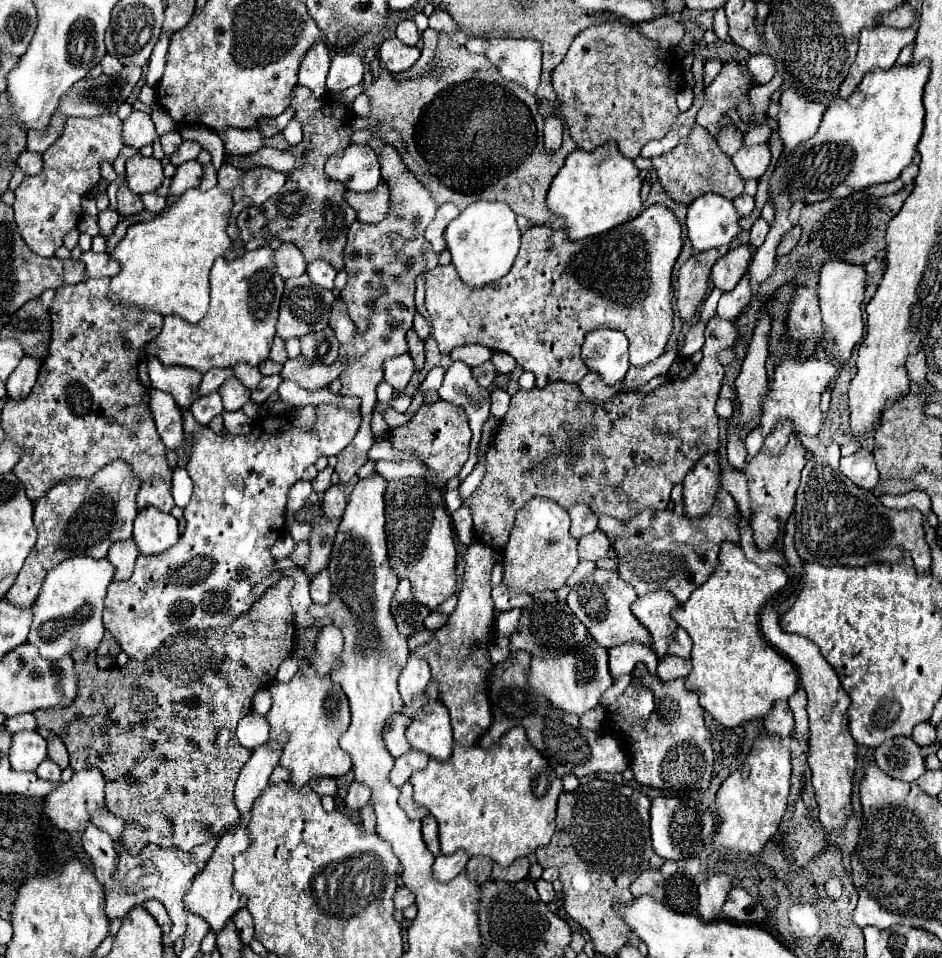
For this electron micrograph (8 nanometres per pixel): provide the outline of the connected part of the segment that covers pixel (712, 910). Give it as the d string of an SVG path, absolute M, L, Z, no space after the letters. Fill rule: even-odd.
M713 875L699 885L697 911L699 911L701 919L713 921L721 913L729 887L731 887L731 879L727 875Z

